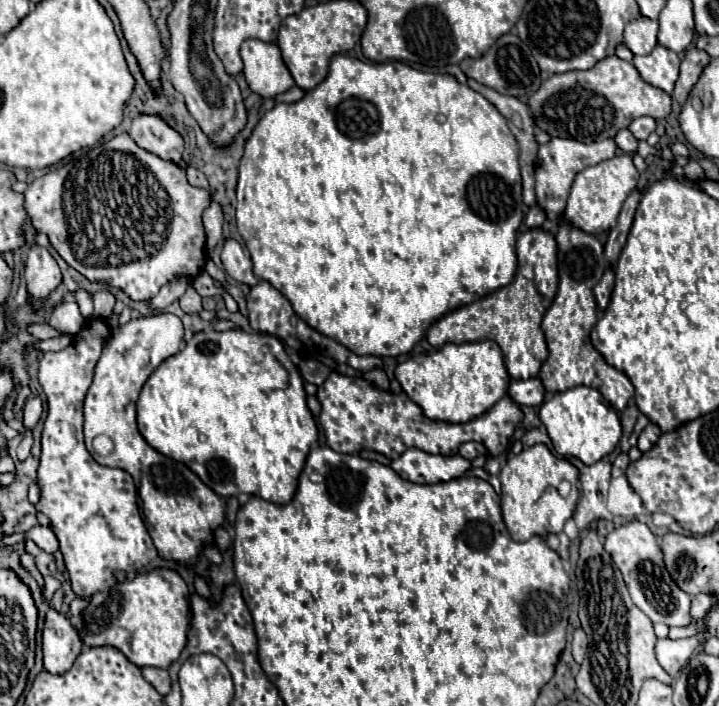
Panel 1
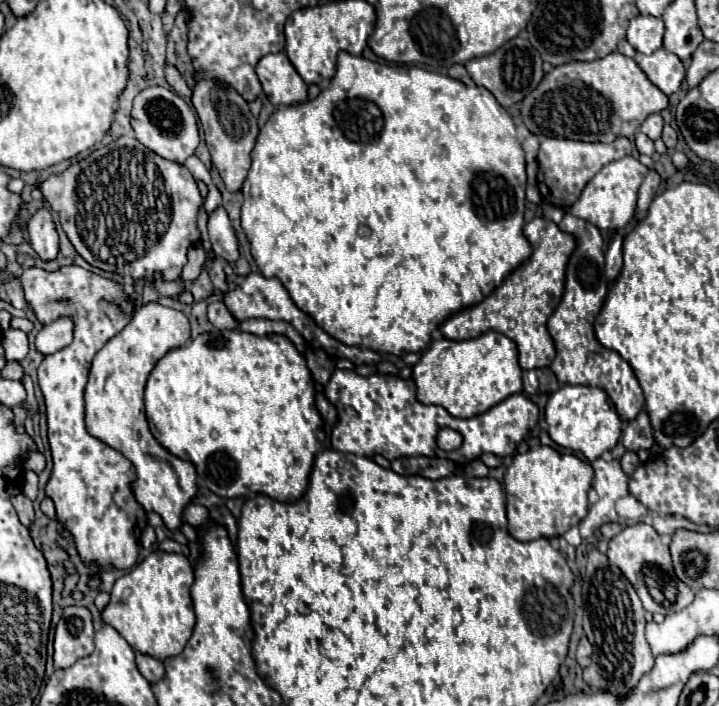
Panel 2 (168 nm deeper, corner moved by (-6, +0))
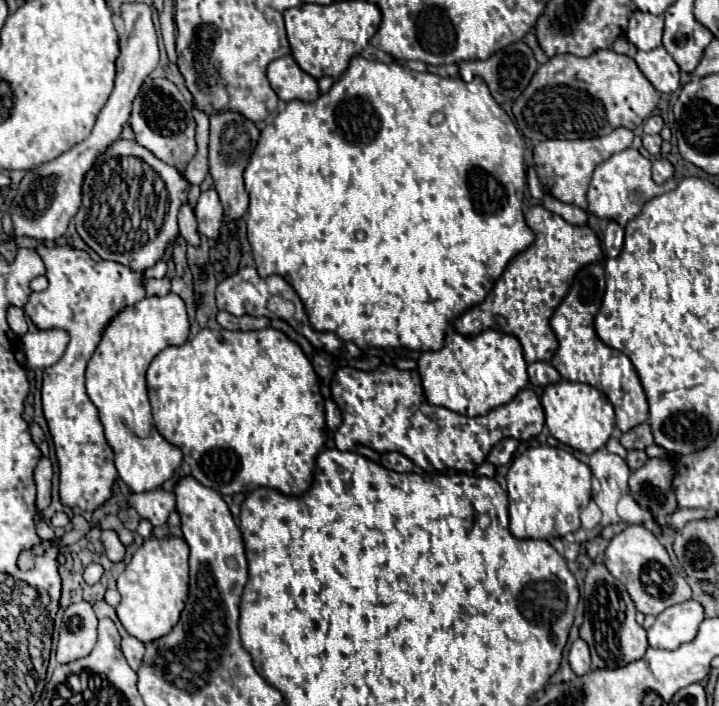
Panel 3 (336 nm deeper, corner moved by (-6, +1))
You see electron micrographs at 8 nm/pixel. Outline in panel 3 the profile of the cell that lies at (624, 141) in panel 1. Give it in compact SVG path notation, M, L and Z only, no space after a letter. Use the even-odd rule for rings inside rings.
M643 136L641 138L643 140L643 148L649 152L649 154L653 154L653 156L659 156L659 148L661 148L661 136Z

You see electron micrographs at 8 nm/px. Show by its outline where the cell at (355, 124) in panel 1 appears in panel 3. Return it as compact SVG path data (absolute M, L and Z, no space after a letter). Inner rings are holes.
M361 56L351 58L347 70L341 74L341 78L331 86L331 90L327 94L321 94L315 102L287 102L287 106L261 130L261 138L251 154L251 160L245 168L245 188L249 192L249 210L247 210L247 232L251 236L251 252L253 258L257 262L257 272L259 276L271 276L277 274L281 278L285 278L293 290L299 294L299 298L303 300L305 312L309 316L309 322L315 330L321 332L335 332L341 340L351 340L355 342L359 348L409 348L409 350L439 350L443 348L443 338L445 338L445 330L453 324L453 320L457 316L461 316L465 310L481 304L481 300L485 300L485 296L489 294L489 290L493 288L495 280L501 276L501 272L505 270L505 266L509 264L509 260L513 256L517 256L519 252L523 252L525 248L529 248L529 244L533 244L533 232L531 228L525 224L523 218L523 194L525 194L525 144L523 138L519 136L513 120L507 116L507 112L493 100L487 84L480 77L475 77L473 82L463 82L461 78L443 78L431 72L415 72L407 66L401 64L385 64L385 62L377 62L377 60L365 60Z

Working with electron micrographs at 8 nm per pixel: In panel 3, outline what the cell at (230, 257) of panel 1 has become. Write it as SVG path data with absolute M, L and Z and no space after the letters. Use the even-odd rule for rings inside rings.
M211 188L201 194L195 210L195 218L199 222L199 232L215 242L221 240L221 226L223 226L223 204L217 192Z

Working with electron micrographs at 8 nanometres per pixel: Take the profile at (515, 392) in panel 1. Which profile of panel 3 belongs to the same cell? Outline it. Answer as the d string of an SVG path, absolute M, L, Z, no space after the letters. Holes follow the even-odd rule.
M533 362L533 364L529 364L527 372L529 372L529 380L533 386L549 386L549 384L557 384L561 380L559 372L547 362Z

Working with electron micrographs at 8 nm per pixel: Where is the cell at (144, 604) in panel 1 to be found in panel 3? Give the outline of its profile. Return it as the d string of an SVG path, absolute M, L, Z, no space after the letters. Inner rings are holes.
M149 538L145 540L125 572L117 578L121 602L115 608L123 628L143 644L159 640L177 624L189 590L189 548L181 538Z

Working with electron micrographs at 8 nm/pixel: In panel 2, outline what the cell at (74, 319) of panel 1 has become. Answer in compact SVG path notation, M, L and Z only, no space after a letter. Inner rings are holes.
M61 317L49 325L45 325L37 337L35 337L35 347L41 355L51 355L61 351L73 341L73 321L67 317Z

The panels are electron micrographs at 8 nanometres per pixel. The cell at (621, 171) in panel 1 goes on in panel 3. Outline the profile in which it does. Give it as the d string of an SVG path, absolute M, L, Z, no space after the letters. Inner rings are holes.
M629 148L625 152L613 154L609 160L597 166L589 192L587 192L587 210L605 220L615 220L621 226L625 226L629 220L633 220L641 208L653 198L664 192L673 190L676 187L673 179L668 180L662 185L657 185L651 180L651 162L643 158L635 148Z

